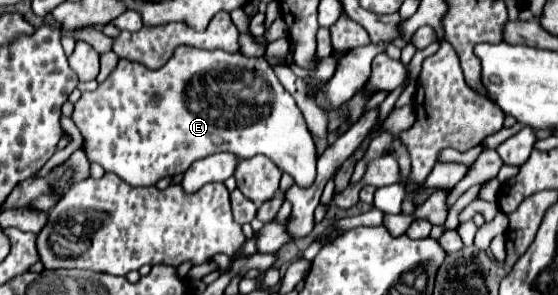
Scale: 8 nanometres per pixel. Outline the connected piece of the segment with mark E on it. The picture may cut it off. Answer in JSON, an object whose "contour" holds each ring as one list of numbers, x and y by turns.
{"contour":[[177,46,175,54,169,58,169,62,165,66,161,66,159,70,149,70,143,64,137,64,137,62,131,62,131,60,119,60,117,68,111,72,111,76,103,84,99,84,99,88,95,92,83,92,83,96,75,104,71,120,75,122,75,126,79,128,79,132,83,136,83,148,85,148,89,160,99,164,99,166,103,166,107,172,113,172,113,174,121,176,131,186,153,186,153,184,157,184,159,178,177,176,177,174,185,172,191,166,191,162,199,160,199,158,205,158,209,154,215,154,215,152,233,152,239,158,251,158,255,154,263,154,263,156,271,158,277,164,277,168,281,168,283,172,291,174,295,178,295,184,301,186,301,188,309,188,317,178,315,164,317,164,319,156,317,156,317,148,315,148,313,136,307,130,303,112,299,110,299,106,293,100,293,96,277,80,271,64,261,56,259,58,249,58,249,56,243,56,241,52,199,50,199,48,191,48,191,46]]}

